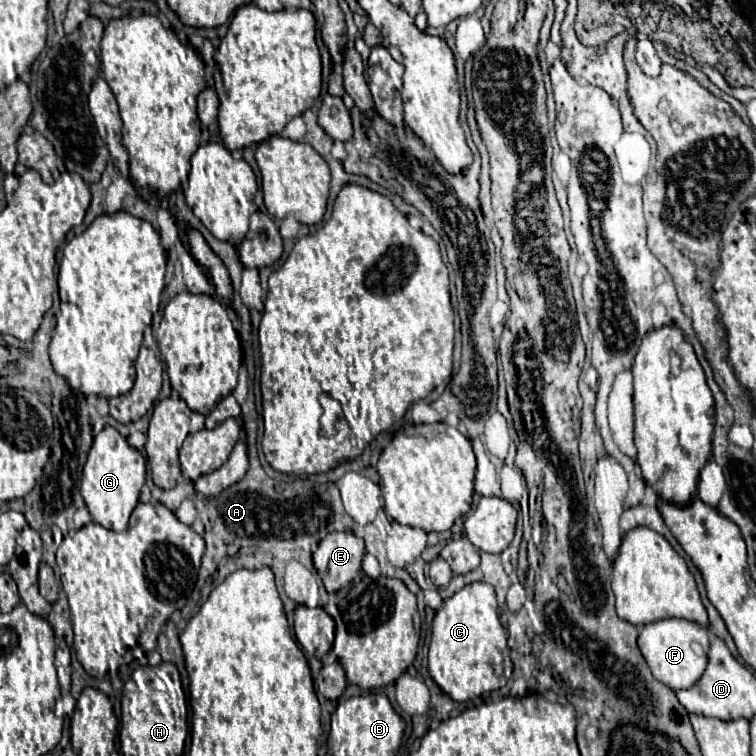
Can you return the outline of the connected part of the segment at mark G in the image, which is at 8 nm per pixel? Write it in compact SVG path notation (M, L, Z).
M105 427L95 435L81 477L81 497L95 523L111 531L125 531L127 521L139 503L139 493L145 483L145 457L127 445L117 429Z

